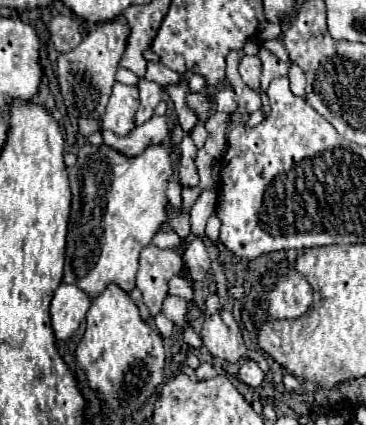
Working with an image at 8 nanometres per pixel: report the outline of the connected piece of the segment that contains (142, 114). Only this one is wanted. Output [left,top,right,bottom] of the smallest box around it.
[136,78,164,124]

